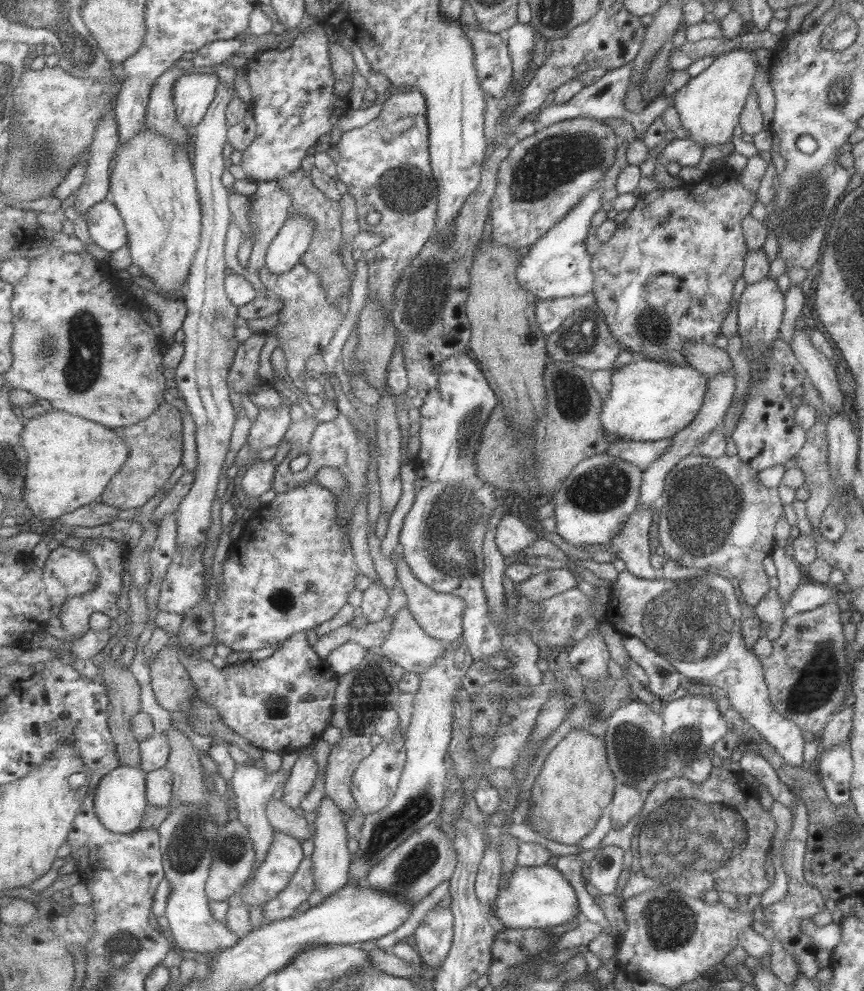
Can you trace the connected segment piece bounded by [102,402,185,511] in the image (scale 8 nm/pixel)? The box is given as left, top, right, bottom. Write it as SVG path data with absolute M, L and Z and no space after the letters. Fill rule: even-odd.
M163 402L150 418L132 426L123 426L118 429L118 434L122 435L132 447L132 456L110 483L102 502L124 511L139 510L144 508L156 494L160 494L168 484L168 480L174 476L176 468L184 465L185 415L174 404Z

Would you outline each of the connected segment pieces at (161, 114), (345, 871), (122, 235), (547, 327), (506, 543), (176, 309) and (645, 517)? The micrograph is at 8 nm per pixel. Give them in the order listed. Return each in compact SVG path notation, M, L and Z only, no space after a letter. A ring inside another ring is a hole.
M174 66L174 69L168 70L166 75L157 81L147 114L147 126L150 129L164 133L183 148L186 148L190 134L188 134L188 127L178 117L178 105L174 93L180 78L185 75L186 72L180 66Z
M327 795L317 810L315 850L313 858L316 866L318 890L326 894L327 898L334 896L343 888L350 885L350 870L354 864L353 852L350 852L350 838L348 835L348 821L344 815L348 813L334 798Z
M112 198L92 207L88 217L90 232L95 242L103 249L115 252L130 245L129 226Z
M592 293L566 298L539 299L538 318L542 330L548 336L553 335L578 309L593 308L595 300Z
M508 512L499 525L497 544L504 555L513 562L516 553L532 547L542 536L543 533L534 532L522 518Z
M148 292L148 302L154 306L154 308L158 308L160 310L159 316L161 320L161 338L163 338L164 348L166 350L170 350L170 348L176 345L176 340L174 340L174 336L176 336L176 332L180 330L180 328L185 327L186 319L188 318L188 303L186 303L185 299L179 299L177 301L170 300L162 293L158 292Z
M638 506L638 510L629 518L625 529L610 542L614 556L624 561L626 570L637 575L638 578L661 577L660 572L656 571L650 562L652 552L650 552L648 533L652 524L653 508L644 509Z

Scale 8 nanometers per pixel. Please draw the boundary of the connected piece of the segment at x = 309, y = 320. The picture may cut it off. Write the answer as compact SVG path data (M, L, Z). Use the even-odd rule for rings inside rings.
M303 262L298 264L292 272L282 274L282 276L274 274L268 266L259 275L270 293L286 301L286 308L281 314L281 321L276 332L280 336L280 347L286 352L287 374L299 390L308 394L309 391L302 379L302 374L308 368L306 362L310 356L320 356L324 348L332 344L336 332L342 328L344 312L328 301L329 293L322 277L308 269Z

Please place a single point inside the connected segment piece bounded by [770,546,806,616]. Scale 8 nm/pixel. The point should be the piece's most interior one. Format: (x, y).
(790, 574)

